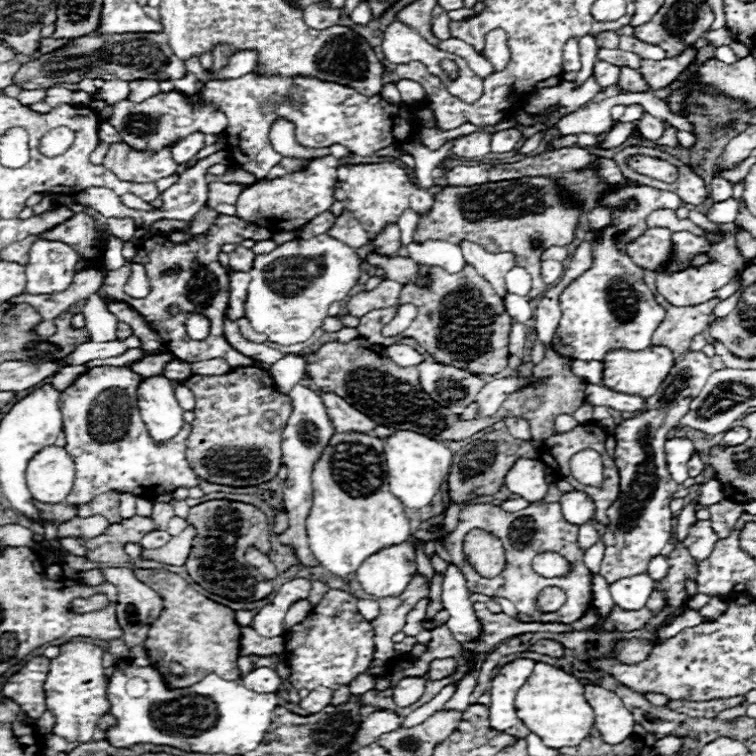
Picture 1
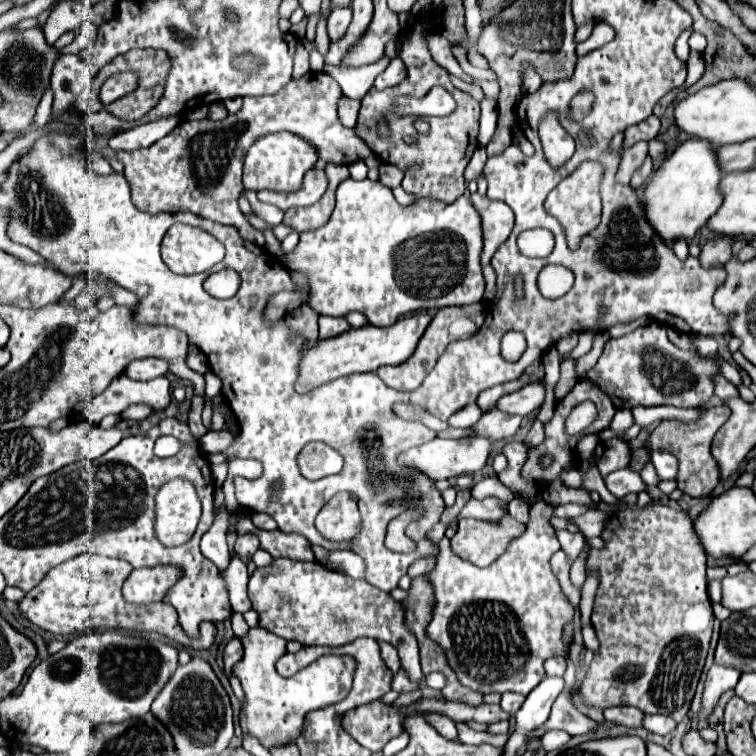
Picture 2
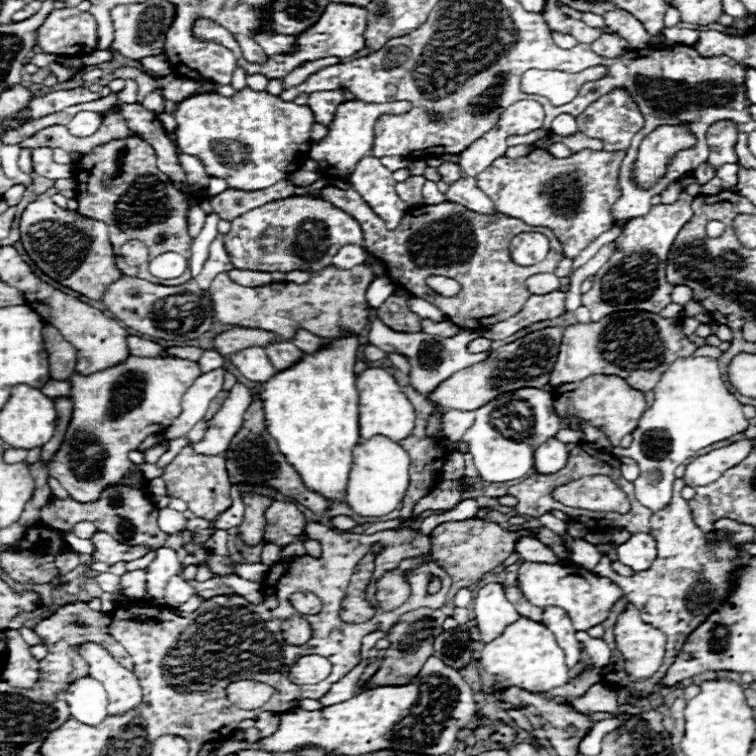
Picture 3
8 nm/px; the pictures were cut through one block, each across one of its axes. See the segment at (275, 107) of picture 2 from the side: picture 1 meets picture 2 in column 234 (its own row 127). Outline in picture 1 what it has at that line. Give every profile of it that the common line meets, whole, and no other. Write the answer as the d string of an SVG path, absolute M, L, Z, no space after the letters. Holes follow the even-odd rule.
M198 89L190 98L177 90L169 93L160 92L144 102L120 100L114 104L112 116L108 122L118 130L120 138L136 150L160 150L168 146L172 140L184 140L188 134L200 130L204 134L220 134L228 128L228 118L216 106L203 101Z

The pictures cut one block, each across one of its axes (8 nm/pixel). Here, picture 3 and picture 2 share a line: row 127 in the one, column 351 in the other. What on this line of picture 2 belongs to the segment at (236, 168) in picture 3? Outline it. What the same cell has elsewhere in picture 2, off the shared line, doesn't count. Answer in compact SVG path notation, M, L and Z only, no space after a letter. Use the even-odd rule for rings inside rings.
M348 178L346 182L342 182L336 190L336 208L328 220L326 226L316 228L312 232L302 232L300 234L300 242L298 246L288 254L286 258L286 268L288 270L298 270L304 272L310 278L310 296L308 296L308 306L312 310L316 310L318 314L324 316L346 316L348 312L362 312L366 314L368 322L374 326L392 326L396 322L396 318L414 312L414 310L430 310L430 308L444 308L444 306L466 306L466 304L474 304L482 300L484 294L484 278L482 278L482 270L480 270L480 252L482 252L482 218L478 214L478 210L474 208L474 204L470 202L468 196L460 196L456 202L452 204L442 204L442 202L434 202L434 200L420 200L416 206L400 206L396 202L396 198L392 196L392 190L380 182L372 182L372 180L352 180Z

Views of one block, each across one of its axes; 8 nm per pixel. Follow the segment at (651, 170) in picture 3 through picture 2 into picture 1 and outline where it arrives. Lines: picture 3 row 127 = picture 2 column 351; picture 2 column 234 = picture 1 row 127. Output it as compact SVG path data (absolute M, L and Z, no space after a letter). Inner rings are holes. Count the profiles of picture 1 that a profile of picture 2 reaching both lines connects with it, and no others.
M664 124L664 134L656 140L656 144L658 146L666 146L666 148L676 148L678 146L678 138L676 138L676 128L674 126L670 126L670 124Z

